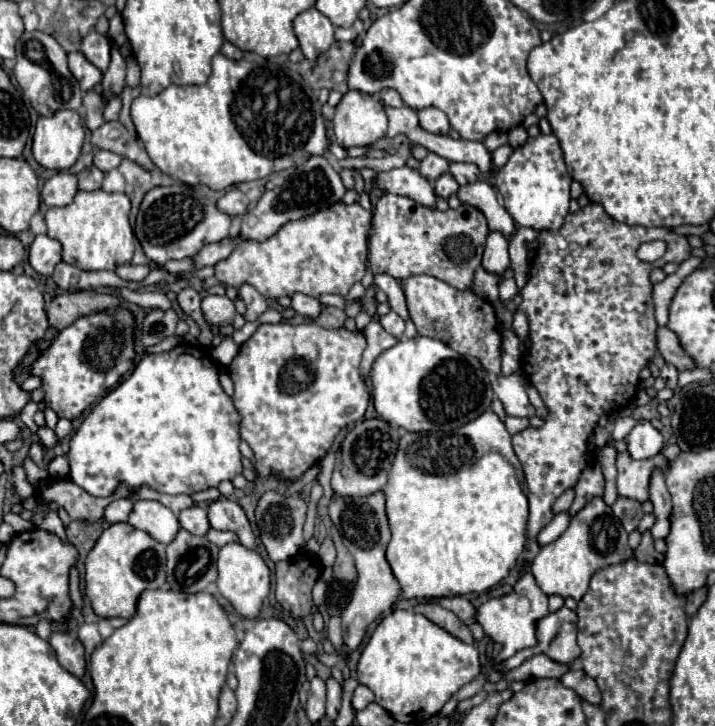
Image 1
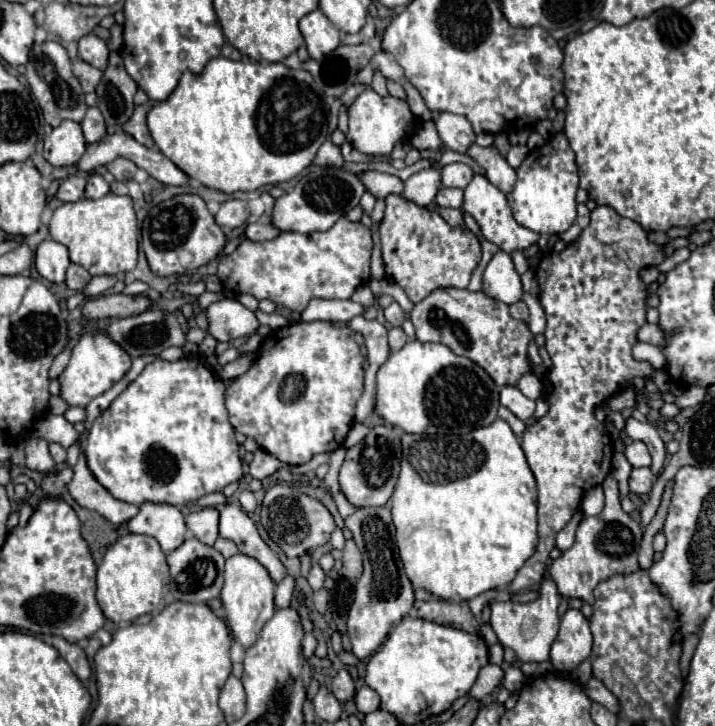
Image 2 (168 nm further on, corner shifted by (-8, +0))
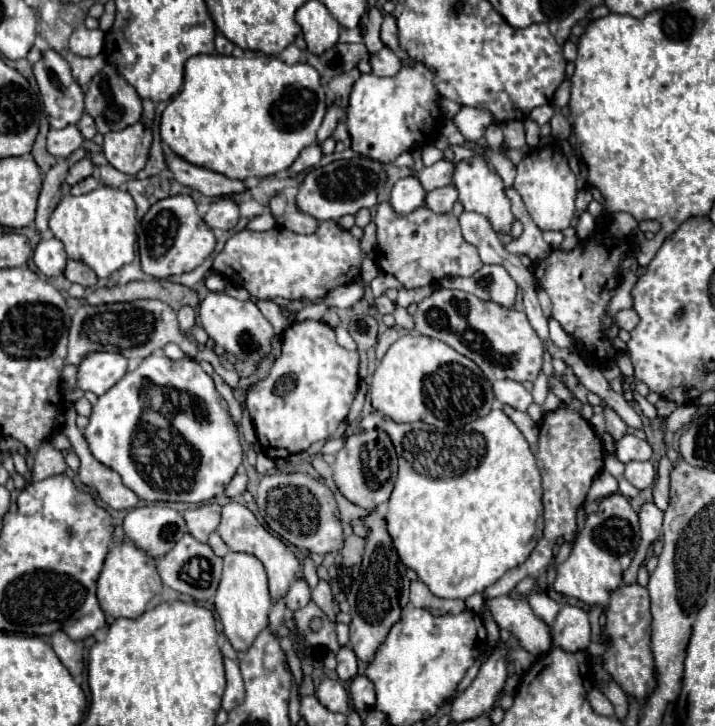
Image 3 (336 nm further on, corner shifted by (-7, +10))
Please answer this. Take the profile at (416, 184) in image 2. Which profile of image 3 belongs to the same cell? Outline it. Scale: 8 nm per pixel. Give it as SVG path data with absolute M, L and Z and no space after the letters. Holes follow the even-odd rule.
M415 176L401 178L393 186L391 196L389 196L389 204L395 210L395 214L399 214L399 216L411 214L419 206L423 206L423 202L425 202L425 190Z

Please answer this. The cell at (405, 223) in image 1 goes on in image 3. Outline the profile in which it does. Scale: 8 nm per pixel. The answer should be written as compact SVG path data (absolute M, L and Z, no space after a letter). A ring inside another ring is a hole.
M389 202L377 206L377 264L385 274L395 276L405 288L435 284L445 276L471 276L483 264L475 246L471 246L459 228L453 214L435 214L421 206L409 216L397 216Z

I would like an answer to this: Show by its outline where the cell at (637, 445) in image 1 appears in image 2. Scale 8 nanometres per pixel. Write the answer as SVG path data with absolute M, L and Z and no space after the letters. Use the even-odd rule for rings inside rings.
M640 440L630 442L630 444L624 448L624 454L626 454L628 462L630 462L634 468L650 466L650 452L648 452L648 446L646 446L646 444L640 444Z

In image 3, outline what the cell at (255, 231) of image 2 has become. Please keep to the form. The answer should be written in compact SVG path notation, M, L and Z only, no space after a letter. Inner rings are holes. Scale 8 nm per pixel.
M289 210L285 216L277 218L277 224L283 228L289 228L297 234L313 234L319 226L319 220L311 218L309 214L301 212L301 210Z

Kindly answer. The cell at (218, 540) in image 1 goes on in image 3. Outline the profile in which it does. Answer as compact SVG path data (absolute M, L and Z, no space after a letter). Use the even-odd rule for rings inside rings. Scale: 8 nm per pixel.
M213 532L213 534L211 534L211 538L207 540L207 544L209 544L209 546L211 546L211 550L213 550L217 556L221 556L221 558L229 552L227 544L219 538L219 534L217 534L217 532Z

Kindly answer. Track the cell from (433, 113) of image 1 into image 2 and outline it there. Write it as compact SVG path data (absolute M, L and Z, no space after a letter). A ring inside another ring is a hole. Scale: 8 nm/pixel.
M440 112L438 118L434 120L434 124L436 124L442 144L454 152L466 152L468 146L474 142L472 126L464 116Z

